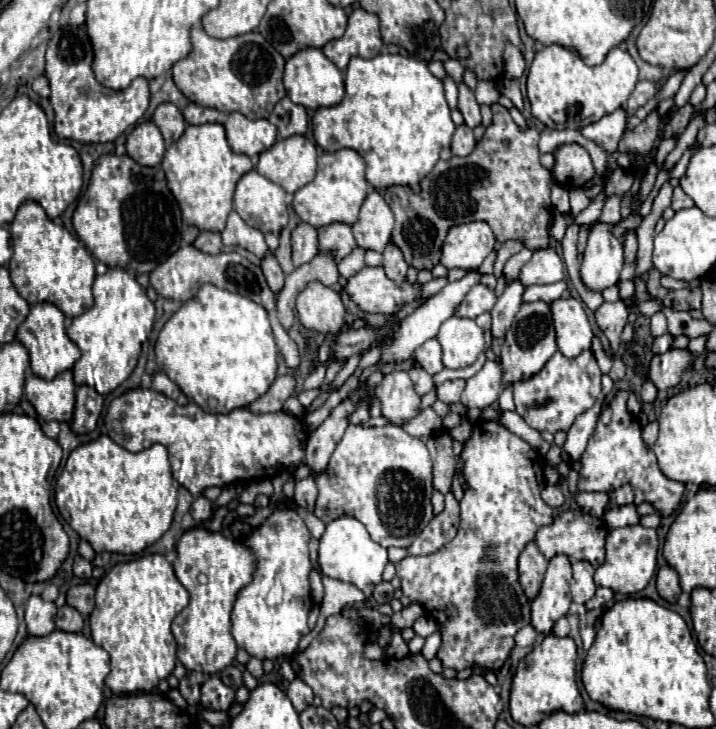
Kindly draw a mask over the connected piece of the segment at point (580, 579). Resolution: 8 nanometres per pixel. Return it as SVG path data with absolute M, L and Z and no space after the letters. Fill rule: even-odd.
M572 560L572 570L574 570L574 578L570 582L572 600L576 604L586 604L594 596L594 592L596 592L596 584L592 580L594 566L590 562L576 562L576 560Z

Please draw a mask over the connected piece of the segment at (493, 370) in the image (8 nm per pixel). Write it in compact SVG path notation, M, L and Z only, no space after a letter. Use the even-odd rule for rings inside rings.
M486 362L482 370L466 380L462 394L462 406L466 408L464 418L476 422L484 408L492 406L502 392L502 368L498 362Z

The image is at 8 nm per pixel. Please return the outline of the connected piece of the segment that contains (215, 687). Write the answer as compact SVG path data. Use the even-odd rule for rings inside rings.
M216 674L202 684L202 694L204 694L204 708L208 710L228 710L234 702L234 690L228 688Z

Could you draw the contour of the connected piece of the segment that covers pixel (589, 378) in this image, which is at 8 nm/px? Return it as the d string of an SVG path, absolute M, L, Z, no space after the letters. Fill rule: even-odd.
M590 350L582 352L578 358L566 358L556 352L540 372L526 380L518 380L512 384L516 398L516 412L522 412L522 418L528 426L538 432L558 432L568 430L578 414L586 412L594 406L600 394L600 368Z

